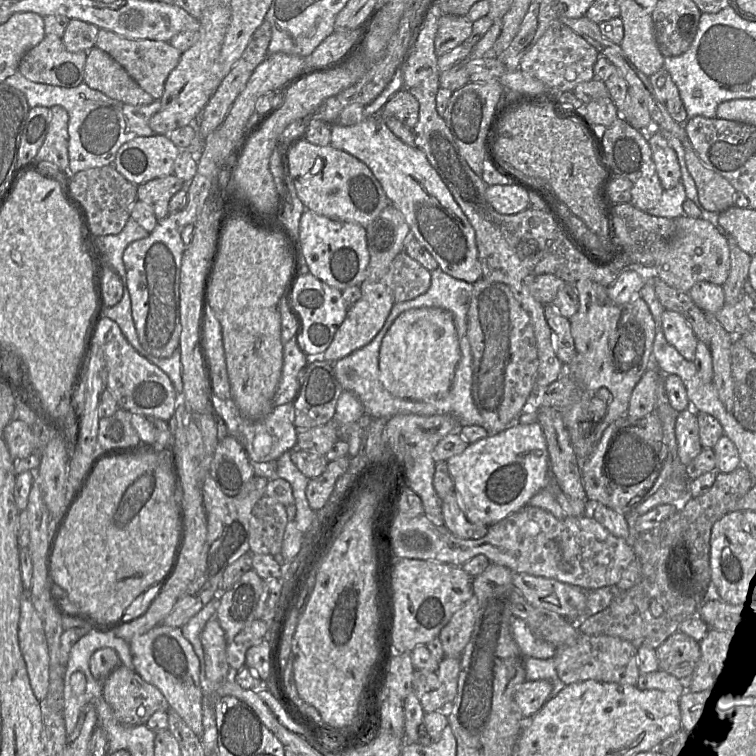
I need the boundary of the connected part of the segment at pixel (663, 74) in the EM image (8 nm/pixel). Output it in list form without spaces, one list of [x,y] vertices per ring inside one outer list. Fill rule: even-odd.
[[[661,68],[649,76],[654,93],[671,117],[679,124],[685,124],[687,112],[680,98],[679,91],[667,70]]]

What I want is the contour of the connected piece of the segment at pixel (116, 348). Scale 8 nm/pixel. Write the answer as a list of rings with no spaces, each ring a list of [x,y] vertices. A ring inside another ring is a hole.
[[[106,317],[99,324],[94,338],[104,354],[108,370],[107,389],[115,397],[120,408],[146,416],[169,421],[180,396],[166,373],[140,355],[124,337],[119,325]]]

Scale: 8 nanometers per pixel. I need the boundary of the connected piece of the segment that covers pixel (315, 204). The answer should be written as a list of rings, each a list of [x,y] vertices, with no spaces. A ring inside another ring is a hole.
[[[304,138],[287,149],[288,175],[304,207],[332,220],[367,227],[390,204],[370,169],[354,156],[330,145],[318,146]]]

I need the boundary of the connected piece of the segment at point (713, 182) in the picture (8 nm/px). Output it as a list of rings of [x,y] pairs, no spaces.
[[[683,126],[678,131],[678,139],[685,149],[686,166],[694,179],[698,199],[703,207],[708,211],[721,213],[734,206],[735,188],[727,179],[702,163]]]

